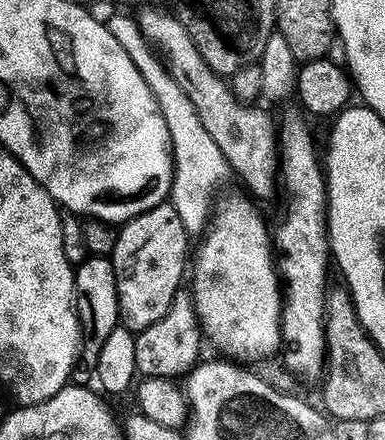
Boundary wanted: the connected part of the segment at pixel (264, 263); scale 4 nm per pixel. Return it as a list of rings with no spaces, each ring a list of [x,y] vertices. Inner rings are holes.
[[[220,195],[214,201],[213,211],[206,221],[205,231],[202,233],[203,241],[199,244],[199,249],[194,249],[193,252],[193,272],[195,268],[195,281],[189,284],[189,291],[193,297],[193,307],[195,315],[199,317],[199,326],[204,337],[207,336],[220,348],[222,355],[227,358],[234,358],[236,361],[244,362],[243,360],[263,360],[266,356],[271,356],[275,351],[280,351],[279,344],[284,343],[283,339],[283,290],[279,279],[279,269],[277,267],[277,253],[273,247],[273,232],[263,221],[261,213],[255,209],[255,204],[251,200],[246,200],[243,196],[223,196]]]

